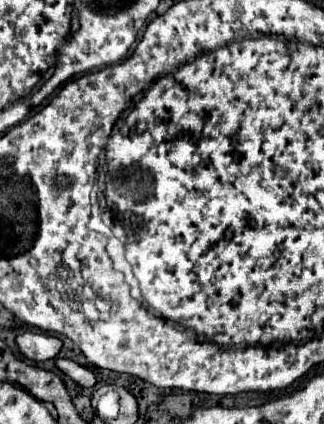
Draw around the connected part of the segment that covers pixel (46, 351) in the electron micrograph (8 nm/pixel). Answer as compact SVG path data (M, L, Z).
M24 332L24 334L16 336L16 346L24 358L28 358L32 362L46 362L46 360L52 360L58 356L62 342L48 334Z

